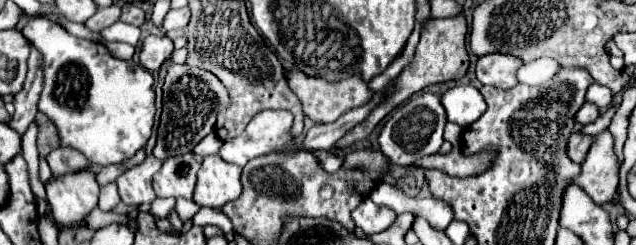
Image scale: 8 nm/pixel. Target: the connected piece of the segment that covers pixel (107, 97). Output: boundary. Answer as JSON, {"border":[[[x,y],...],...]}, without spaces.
{"border":[[[35,16],[21,30],[45,58],[45,88],[39,112],[47,114],[59,130],[61,146],[77,148],[99,166],[121,164],[151,136],[155,116],[153,78],[133,60],[119,60],[103,44],[69,34],[57,22]]]}

